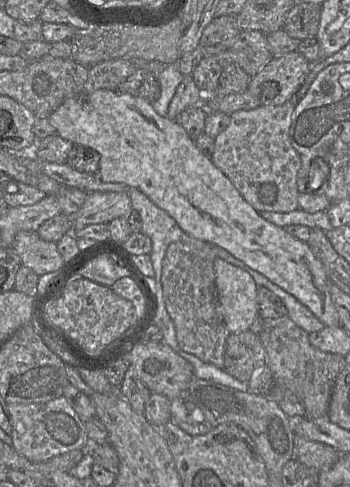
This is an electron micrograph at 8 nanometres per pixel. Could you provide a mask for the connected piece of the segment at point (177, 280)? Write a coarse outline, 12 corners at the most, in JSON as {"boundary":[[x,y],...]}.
{"boundary":[[183,234],[162,262],[180,348],[224,369],[211,243]]}

